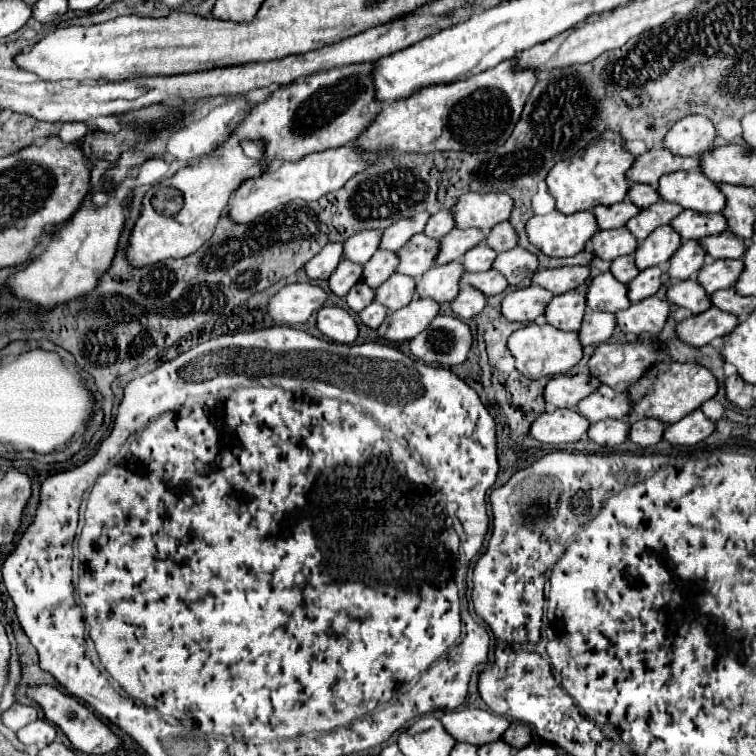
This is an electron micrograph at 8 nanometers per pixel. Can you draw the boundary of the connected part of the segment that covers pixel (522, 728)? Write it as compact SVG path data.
M512 721L510 727L502 735L502 741L506 741L508 745L512 745L514 749L520 749L520 747L524 747L524 743L532 741L532 735L530 735L530 729L524 723Z

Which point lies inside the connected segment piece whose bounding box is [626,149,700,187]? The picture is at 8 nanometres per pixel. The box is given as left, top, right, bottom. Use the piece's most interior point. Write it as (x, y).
(647, 168)

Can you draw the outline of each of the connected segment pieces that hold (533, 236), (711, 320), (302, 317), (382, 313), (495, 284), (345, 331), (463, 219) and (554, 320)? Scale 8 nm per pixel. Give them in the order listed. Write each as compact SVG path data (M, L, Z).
M550 211L548 215L542 215L542 217L536 215L536 217L528 219L528 223L526 223L528 241L548 257L570 257L570 255L584 251L586 241L596 231L598 231L598 227L596 227L596 219L594 219L592 211L574 213L574 215L560 215L560 211Z
M710 307L700 315L682 319L676 325L676 337L690 347L702 347L716 337L728 335L728 331L736 327L736 321L738 319L734 315L724 315L724 311L716 311L716 307Z
M292 283L284 285L268 303L266 313L276 323L300 325L316 313L326 301L326 293L312 283Z
M374 301L372 305L364 307L358 315L360 315L360 319L362 319L364 325L368 325L370 329L378 329L380 323L384 321L384 317L386 317L386 307L380 307L380 303Z
M492 269L484 271L484 273L462 273L460 283L468 283L468 285L476 287L486 297L502 293L508 287L508 283L504 283L504 277L498 271L492 271Z
M322 307L316 315L318 331L334 343L352 343L358 337L358 325L346 309Z
M464 193L456 199L452 213L454 213L454 223L458 229L480 229L480 231L490 231L494 225L508 221L512 211L512 197L506 193Z
M568 291L552 297L552 301L546 305L544 317L556 329L578 331L584 311L586 311L584 295L578 291Z

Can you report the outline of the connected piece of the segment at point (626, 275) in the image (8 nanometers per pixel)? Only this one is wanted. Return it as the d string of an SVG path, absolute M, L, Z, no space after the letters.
M624 255L620 259L614 259L612 265L610 265L610 273L624 285L628 285L636 275L638 275L638 269L636 269L636 263L634 263L634 255Z

